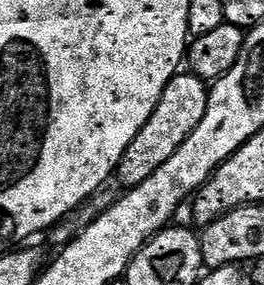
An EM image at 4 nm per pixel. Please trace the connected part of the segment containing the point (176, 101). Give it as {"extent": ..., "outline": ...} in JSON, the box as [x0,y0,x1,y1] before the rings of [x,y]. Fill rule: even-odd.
{"extent":[114,72,209,188],"outline":[[[181,72],[176,74],[166,84],[166,92],[162,92],[162,100],[158,100],[158,108],[154,108],[154,116],[146,120],[142,132],[134,136],[130,148],[122,156],[114,175],[115,181],[121,182],[121,187],[131,188],[142,184],[142,180],[147,180],[149,176],[154,176],[182,144],[202,124],[202,116],[206,116],[206,104],[208,103],[209,83],[203,82],[197,74],[191,72]]]}

